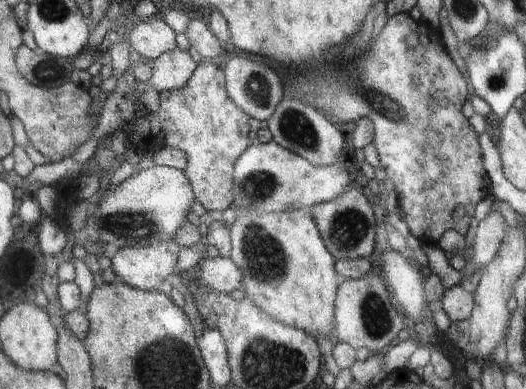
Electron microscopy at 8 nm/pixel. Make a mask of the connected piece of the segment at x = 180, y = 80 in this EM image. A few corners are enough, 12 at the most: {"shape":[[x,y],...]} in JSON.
{"shape":[[177,48],[154,61],[159,92],[183,88],[197,65]]}

